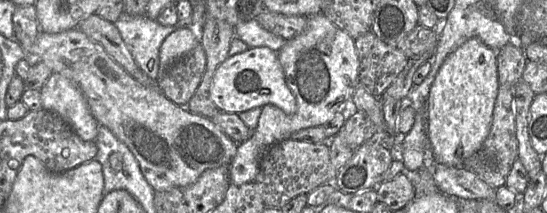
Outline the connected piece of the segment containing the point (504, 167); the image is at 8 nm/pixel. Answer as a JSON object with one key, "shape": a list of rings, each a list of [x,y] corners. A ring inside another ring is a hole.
{"shape":[[[499,85],[490,132],[480,149],[464,161],[463,167],[474,172],[488,185],[497,189],[506,185],[506,178],[517,158],[518,144],[513,113],[513,86]]]}

